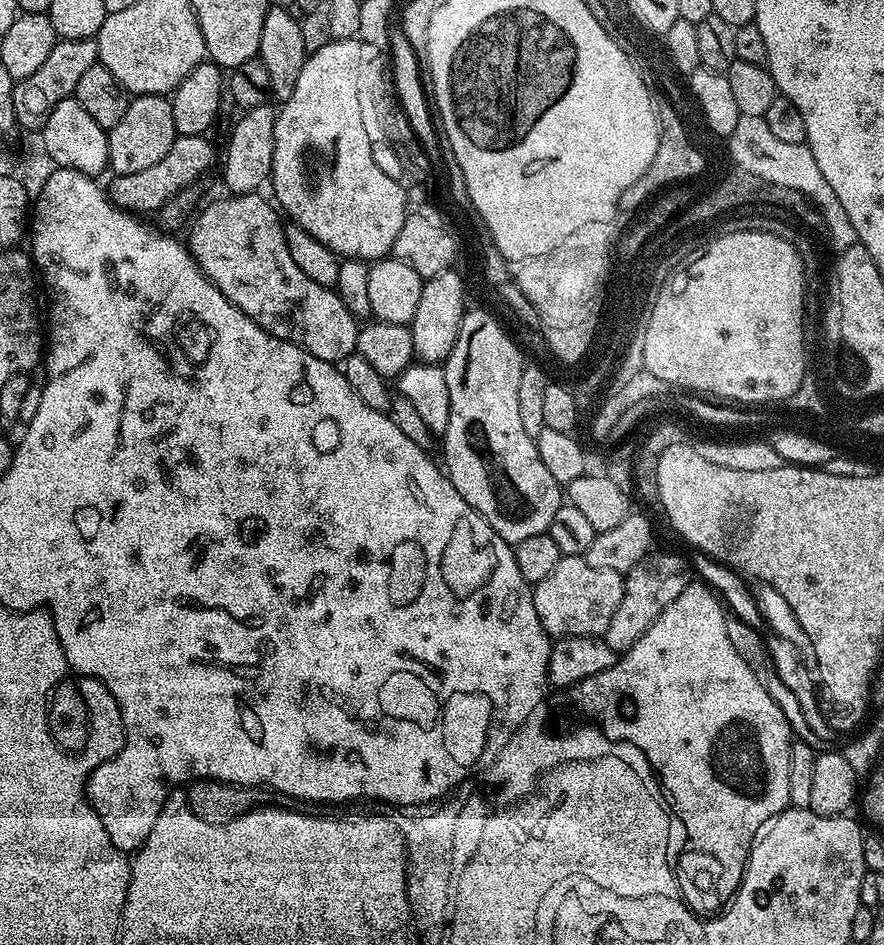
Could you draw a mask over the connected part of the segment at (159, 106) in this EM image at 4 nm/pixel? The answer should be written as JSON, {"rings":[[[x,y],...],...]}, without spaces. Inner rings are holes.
{"rings":[[[133,95],[126,106],[126,114],[116,126],[107,129],[107,134],[108,168],[115,175],[135,174],[156,165],[160,159],[166,158],[177,137],[171,99],[167,95]]]}

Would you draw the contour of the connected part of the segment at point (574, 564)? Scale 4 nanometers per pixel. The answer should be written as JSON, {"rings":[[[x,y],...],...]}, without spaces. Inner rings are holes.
{"rings":[[[561,556],[547,578],[542,578],[532,590],[534,610],[547,630],[549,637],[598,636],[603,637],[618,602],[622,602],[624,578],[614,570],[598,570],[590,566],[583,556]]]}

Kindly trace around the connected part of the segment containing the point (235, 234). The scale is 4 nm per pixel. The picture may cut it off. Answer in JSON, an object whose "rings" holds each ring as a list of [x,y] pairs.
{"rings":[[[224,194],[221,200],[206,205],[200,217],[191,221],[192,233],[186,236],[188,250],[197,266],[208,275],[208,280],[218,286],[218,290],[222,290],[228,301],[242,310],[242,314],[258,322],[262,330],[296,344],[314,354],[314,358],[322,358],[331,364],[342,362],[355,353],[356,339],[360,333],[357,317],[346,310],[346,302],[342,302],[335,290],[318,286],[318,282],[306,278],[306,274],[298,270],[286,246],[281,213],[262,197],[260,194]]]}

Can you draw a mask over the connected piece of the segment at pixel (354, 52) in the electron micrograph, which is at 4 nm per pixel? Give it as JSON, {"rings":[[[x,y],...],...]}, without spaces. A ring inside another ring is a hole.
{"rings":[[[332,39],[329,44],[322,46],[322,50],[309,55],[302,66],[302,74],[298,74],[298,86],[294,86],[294,94],[290,94],[290,98],[283,101],[282,107],[276,113],[270,188],[276,191],[275,203],[282,209],[283,215],[291,223],[302,226],[302,230],[318,238],[318,242],[325,244],[331,252],[341,258],[375,262],[385,259],[391,253],[398,238],[398,230],[402,230],[406,209],[398,182],[382,174],[380,161],[368,149],[366,132],[372,132],[372,136],[379,140],[390,141],[398,148],[397,152],[405,155],[405,161],[415,172],[424,169],[429,162],[403,112],[395,90],[391,63],[360,68],[363,51],[365,49],[359,39]],[[358,108],[364,108],[364,124],[368,124],[366,130],[360,128]]]}

